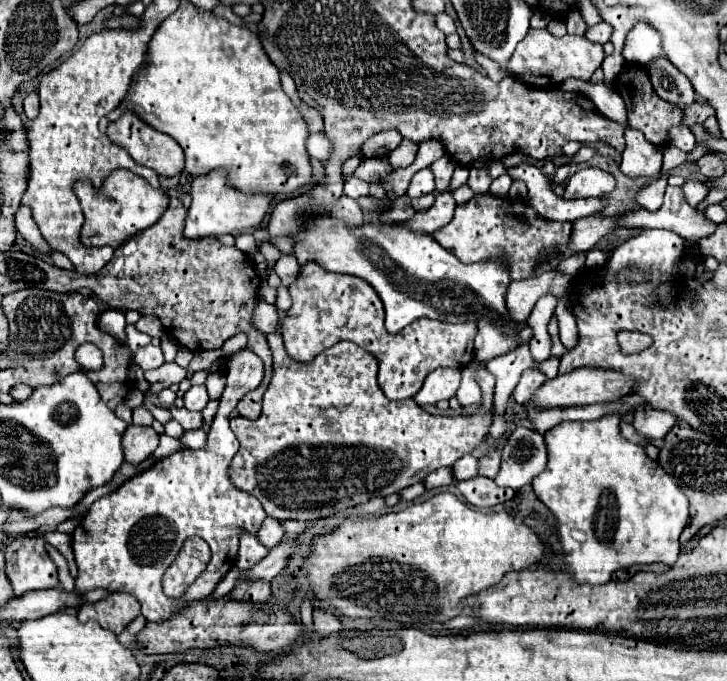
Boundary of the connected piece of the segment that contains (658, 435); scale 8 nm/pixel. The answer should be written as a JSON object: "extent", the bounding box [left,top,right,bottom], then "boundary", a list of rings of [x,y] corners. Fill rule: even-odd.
{"extent":[633,405,677,441],"boundary":[[[643,405],[643,409],[639,409],[635,415],[633,427],[639,435],[655,441],[655,439],[663,439],[675,423],[677,423],[675,415],[665,411],[655,411],[649,405]]]}

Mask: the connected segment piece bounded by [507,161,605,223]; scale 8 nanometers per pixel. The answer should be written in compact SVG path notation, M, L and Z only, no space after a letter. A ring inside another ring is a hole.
M523 161L519 167L507 169L509 177L515 181L523 181L529 189L527 201L539 211L539 215L545 215L547 219L555 221L577 221L581 217L593 215L605 207L603 199L561 199L557 197L551 187L549 179L529 161Z

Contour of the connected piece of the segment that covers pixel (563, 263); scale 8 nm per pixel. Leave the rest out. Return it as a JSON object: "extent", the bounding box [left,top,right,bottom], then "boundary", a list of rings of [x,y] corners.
{"extent":[557,253,585,275],"boundary":[[[577,253],[573,257],[567,257],[567,259],[561,259],[557,269],[561,273],[567,273],[567,275],[577,275],[585,265],[585,253]]]}

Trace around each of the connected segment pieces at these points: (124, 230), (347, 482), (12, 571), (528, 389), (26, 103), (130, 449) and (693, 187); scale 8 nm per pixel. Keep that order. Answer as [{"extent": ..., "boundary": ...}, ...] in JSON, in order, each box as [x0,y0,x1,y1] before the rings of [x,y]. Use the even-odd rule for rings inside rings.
[{"extent":[75,169,169,249],"boundary":[[[125,169],[111,173],[99,189],[95,189],[87,181],[81,181],[75,185],[75,193],[85,213],[83,245],[95,245],[95,247],[109,245],[113,249],[121,247],[127,239],[131,239],[131,235],[137,235],[139,231],[157,223],[157,219],[161,219],[169,203],[169,197],[163,189],[153,189],[145,179]]]},{"extent":[229,333,491,521],"boundary":[[[269,333],[267,343],[273,353],[273,377],[263,395],[263,411],[259,419],[251,423],[243,417],[241,421],[231,421],[231,429],[237,433],[241,447],[231,461],[229,475],[235,487],[255,495],[265,513],[275,519],[309,521],[361,505],[373,497],[387,497],[423,481],[439,467],[451,467],[457,459],[471,453],[489,431],[491,407],[481,407],[467,417],[443,417],[423,411],[413,399],[387,399],[377,385],[377,359],[351,341],[339,341],[319,353],[311,363],[293,361],[285,353],[279,333]],[[301,389],[317,389],[317,401],[311,401],[307,391],[297,393]]]},{"extent":[5,537,57,597],"boundary":[[[15,537],[5,547],[7,577],[21,597],[27,591],[37,591],[45,587],[57,587],[57,567],[45,551],[45,541],[41,537]],[[15,551],[15,561],[13,561]]]},{"extent":[513,369,547,403],"boundary":[[[527,369],[527,371],[521,375],[521,379],[519,379],[519,383],[517,383],[515,391],[513,391],[513,397],[515,397],[517,401],[521,401],[521,403],[527,401],[527,399],[533,395],[533,391],[543,385],[545,379],[547,379],[547,377],[545,377],[539,369]]]},{"extent":[23,93,39,119],"boundary":[[[29,93],[23,99],[23,111],[25,111],[27,119],[35,119],[37,117],[37,111],[39,111],[39,97],[37,97],[37,93]]]},{"extent":[123,425,159,463],"boundary":[[[129,425],[123,435],[125,461],[129,461],[129,463],[145,461],[157,449],[157,443],[159,443],[159,435],[153,427]]]},{"extent":[683,179,709,207],"boundary":[[[695,179],[686,180],[683,184],[683,193],[685,193],[685,201],[691,205],[691,207],[697,207],[703,199],[707,196],[709,190],[700,181]]]}]

